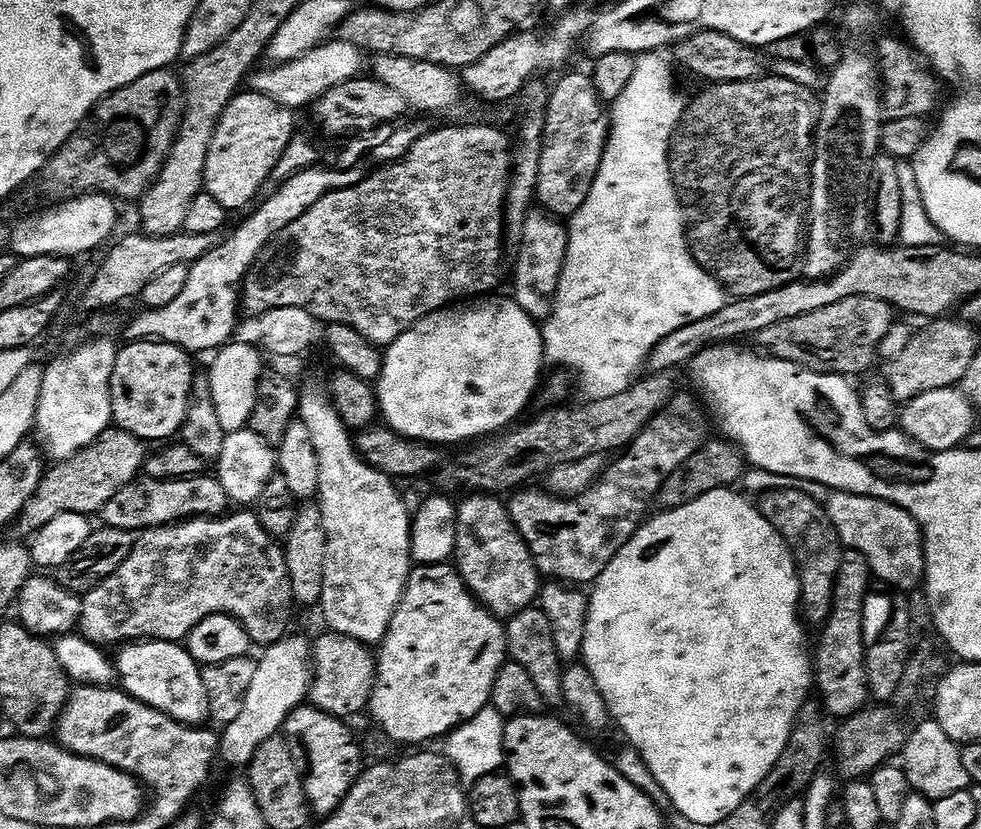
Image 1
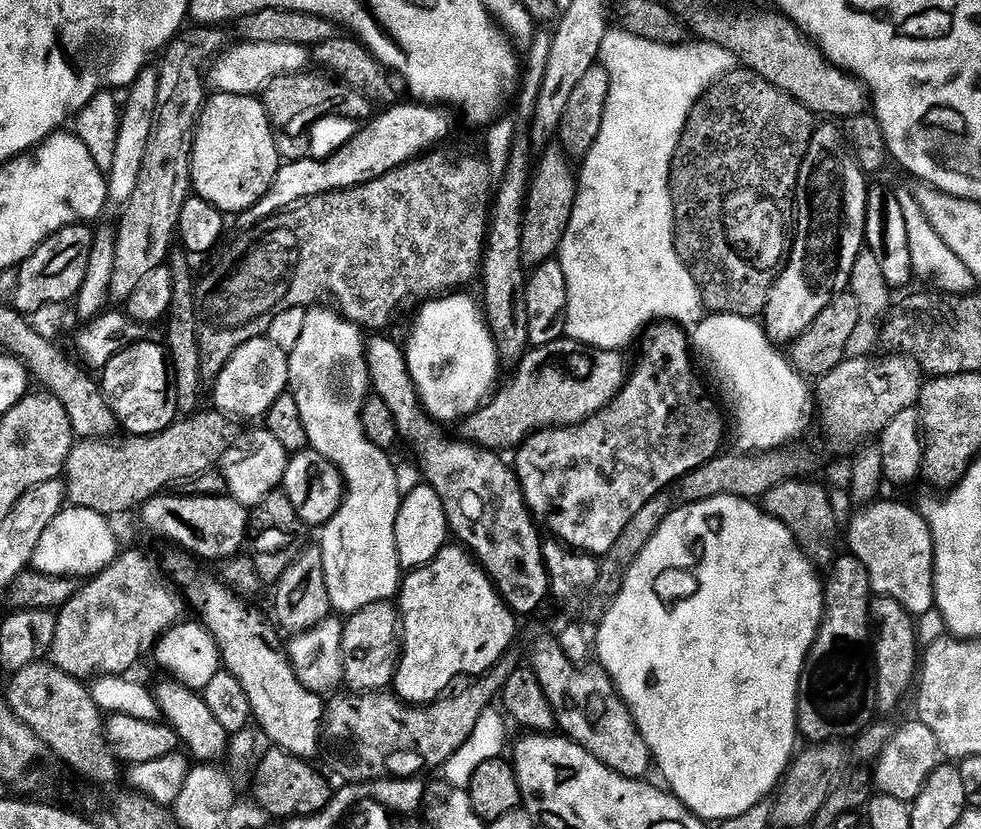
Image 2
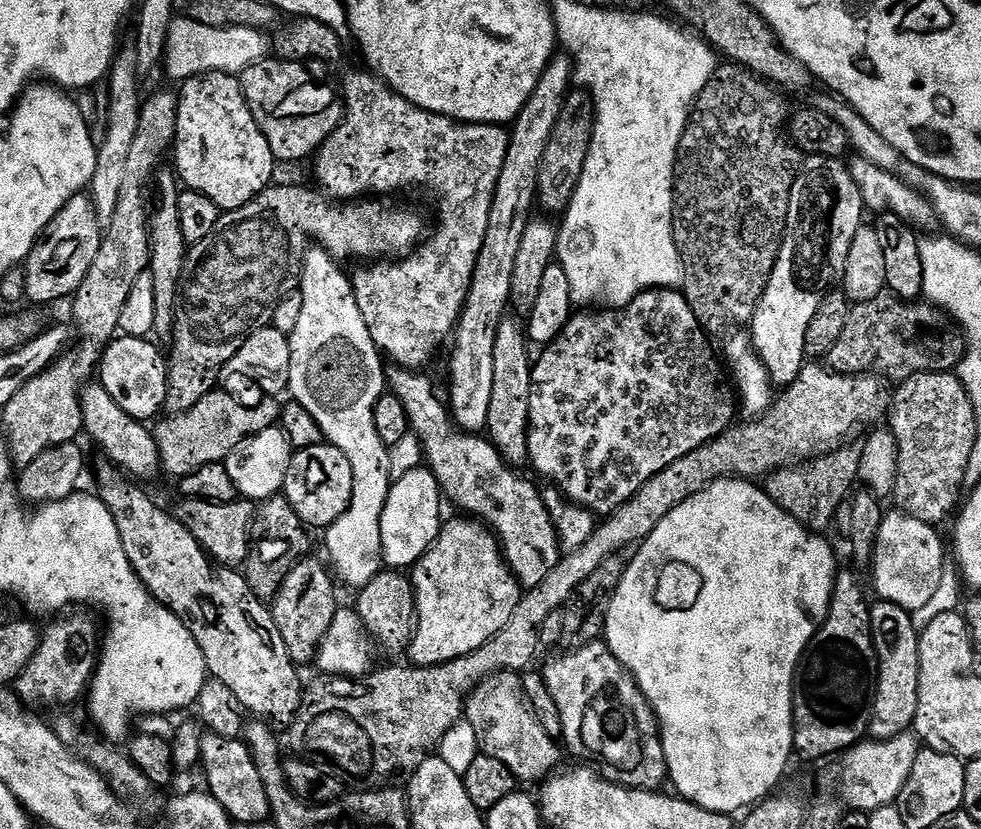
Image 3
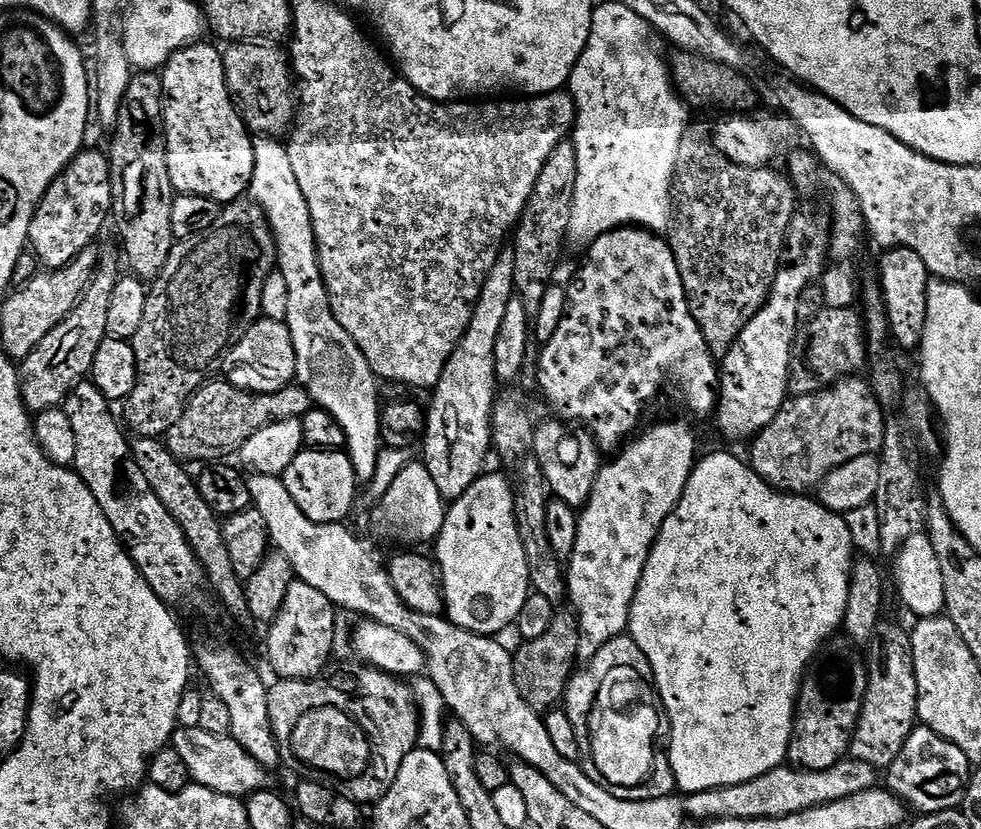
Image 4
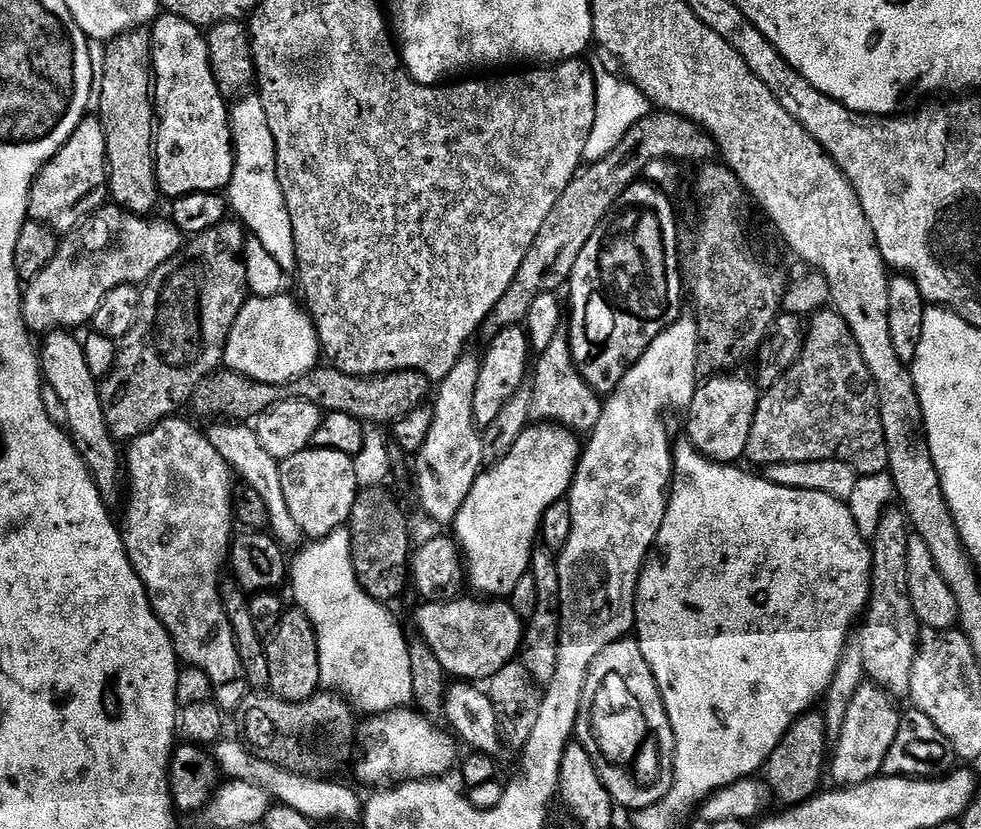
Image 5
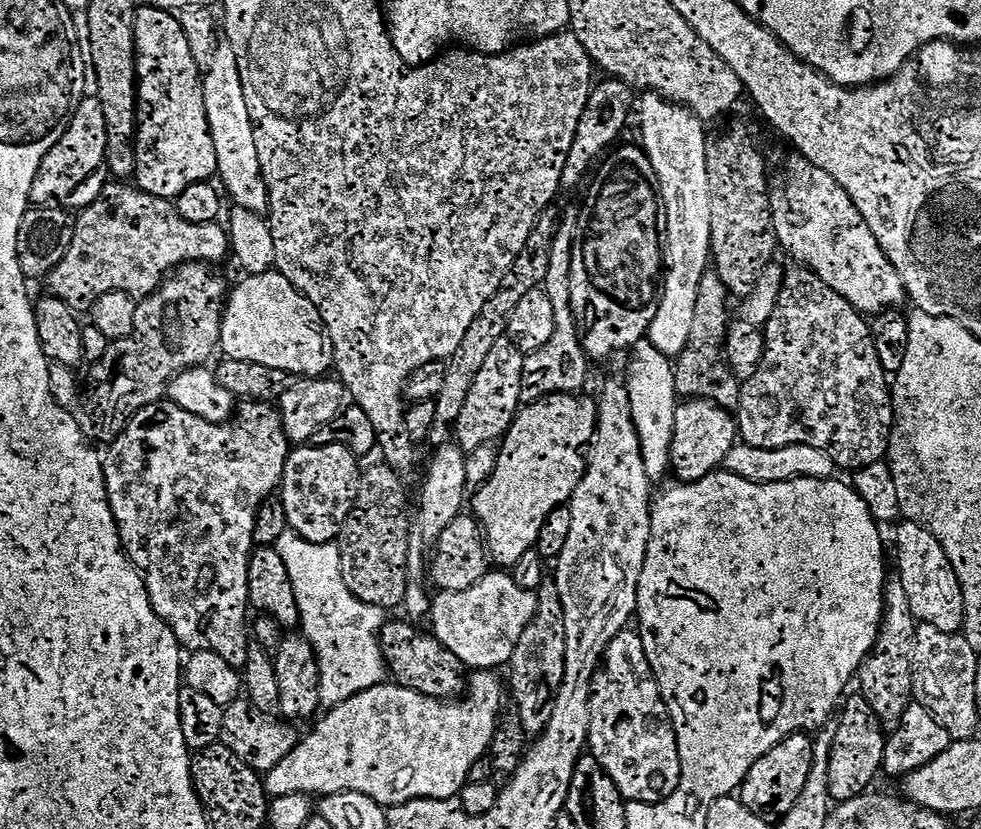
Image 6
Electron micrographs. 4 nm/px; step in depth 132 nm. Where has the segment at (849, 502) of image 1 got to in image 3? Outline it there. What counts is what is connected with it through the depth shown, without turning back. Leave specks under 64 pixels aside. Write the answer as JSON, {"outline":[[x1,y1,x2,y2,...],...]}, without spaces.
{"outline":[[892,510,892,513,890,511,883,517,883,520,881,522,881,529,878,530,878,536,876,540,876,547,873,550,872,554,872,561,870,563,870,570,872,570,872,580,874,583,876,583,876,596,879,597,879,599,882,600,889,600,890,602,894,602,898,606,902,606,904,609,907,610,907,612,913,613,916,610,919,610,922,608,922,606,925,606,926,602,930,601,930,598,933,597,934,592,938,588,938,584,940,583,942,579,942,570,944,568,944,564,946,561,946,555,944,555,944,548,946,552,946,544,944,541,944,544,942,541,940,541,940,536,935,527,931,524,927,524,926,522,918,522,918,518,910,518,905,512,901,512,899,510]]}

